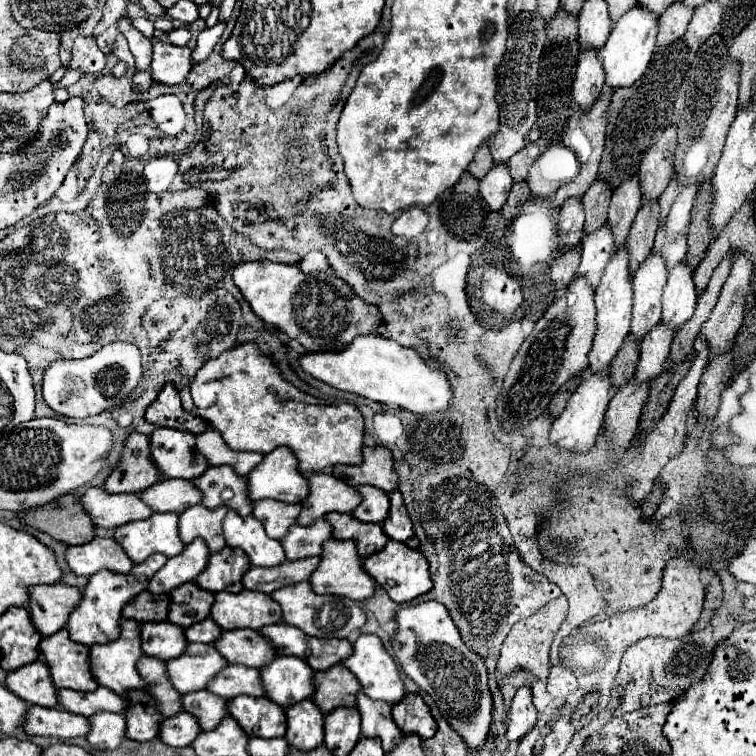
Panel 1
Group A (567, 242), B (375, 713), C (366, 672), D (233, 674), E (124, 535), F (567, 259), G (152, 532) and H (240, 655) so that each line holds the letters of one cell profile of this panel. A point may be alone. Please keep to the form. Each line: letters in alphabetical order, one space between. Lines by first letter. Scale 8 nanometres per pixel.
A
B
C
D
E G
F
H

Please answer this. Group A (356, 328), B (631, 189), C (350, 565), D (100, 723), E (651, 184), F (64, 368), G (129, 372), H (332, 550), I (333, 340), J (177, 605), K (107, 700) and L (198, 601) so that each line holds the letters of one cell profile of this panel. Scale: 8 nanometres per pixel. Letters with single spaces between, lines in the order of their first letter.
A I
B
C H
D
E
F G
J L
K

